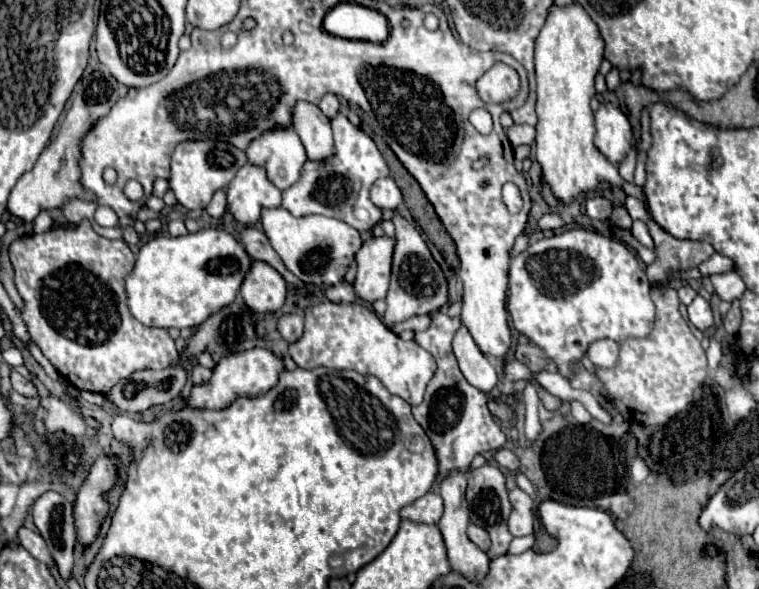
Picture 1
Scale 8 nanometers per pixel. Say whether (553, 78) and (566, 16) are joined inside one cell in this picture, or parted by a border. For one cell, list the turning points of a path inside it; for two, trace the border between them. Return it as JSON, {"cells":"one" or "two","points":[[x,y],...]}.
{"cells":"one","points":[[559,75]]}

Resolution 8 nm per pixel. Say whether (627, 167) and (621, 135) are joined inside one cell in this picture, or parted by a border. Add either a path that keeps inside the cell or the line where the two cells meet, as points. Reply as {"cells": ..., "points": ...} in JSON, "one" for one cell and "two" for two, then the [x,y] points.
{"cells":"two","points":[[618,167],[618,165],[621,164],[621,162],[623,162],[623,160],[625,160],[625,158],[627,157],[629,150],[632,148],[634,140]]}

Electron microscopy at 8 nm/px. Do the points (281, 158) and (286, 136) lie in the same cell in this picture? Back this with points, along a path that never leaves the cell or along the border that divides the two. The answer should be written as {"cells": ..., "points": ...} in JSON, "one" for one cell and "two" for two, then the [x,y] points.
{"cells":"one","points":[[282,147]]}

